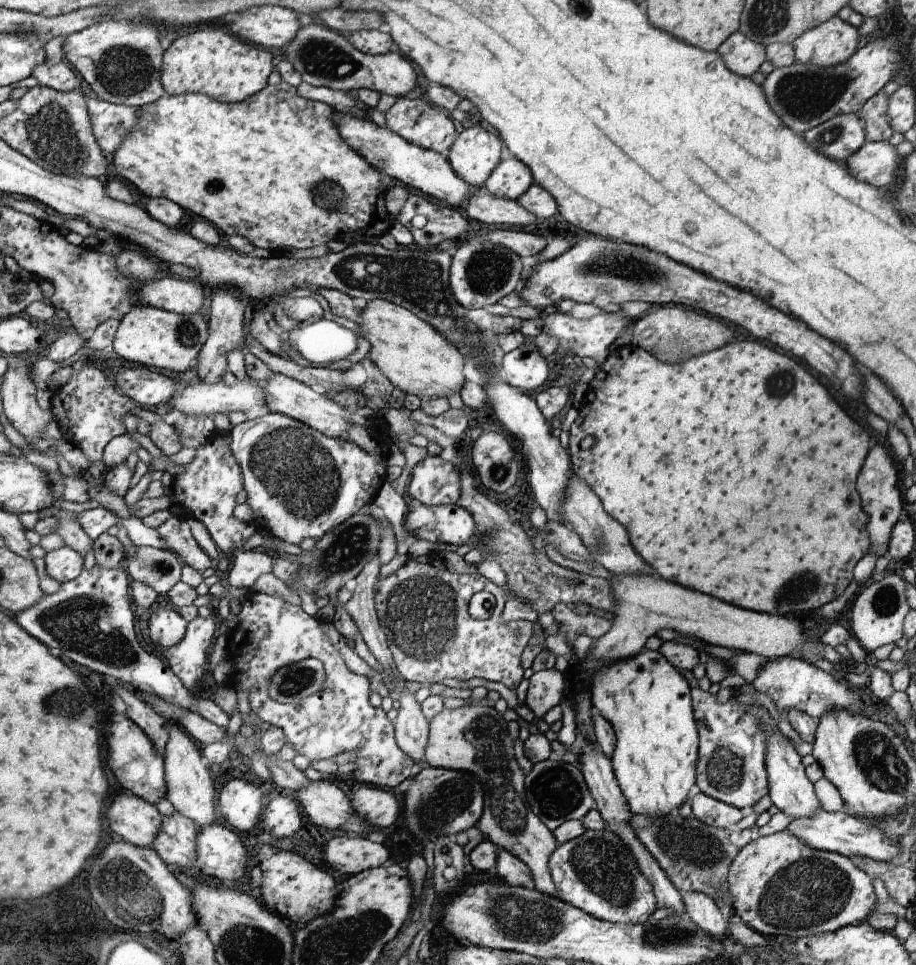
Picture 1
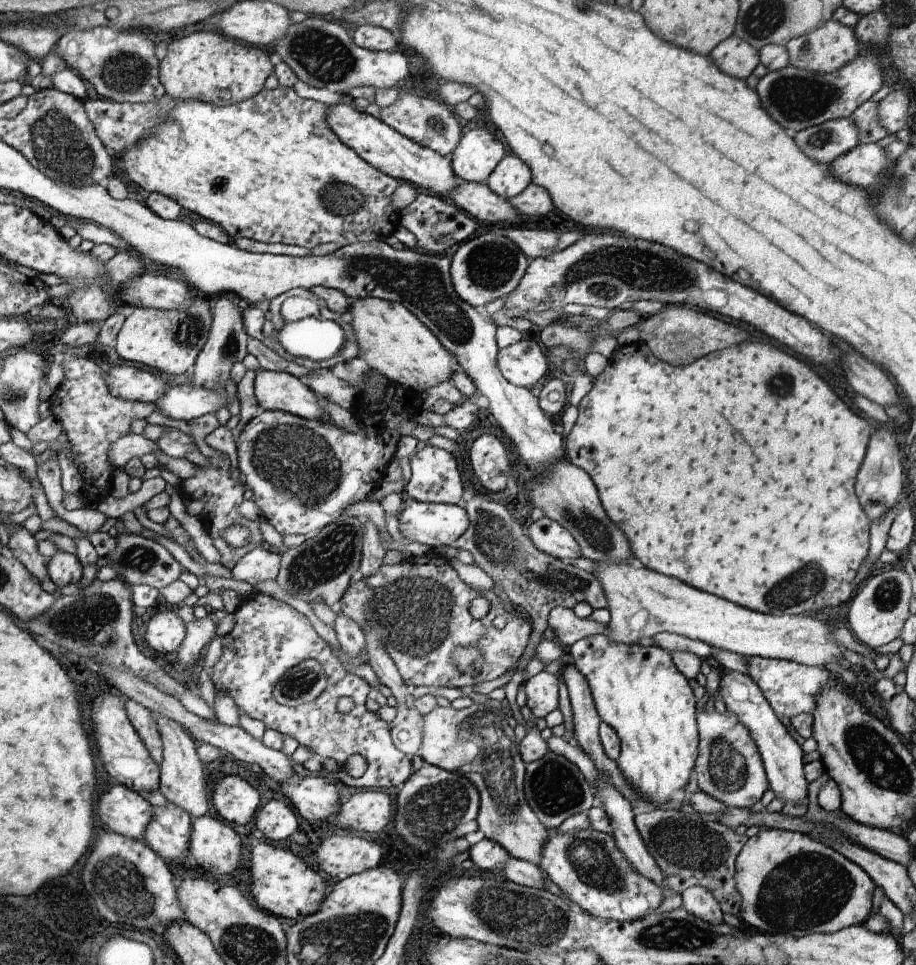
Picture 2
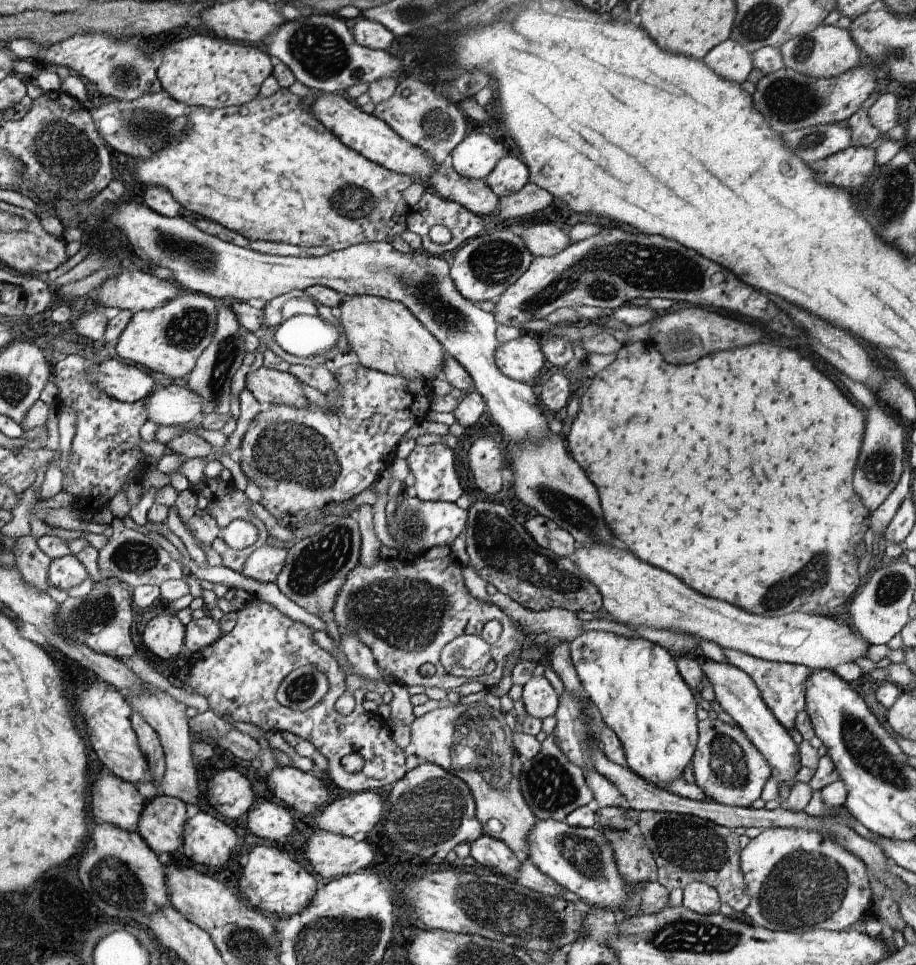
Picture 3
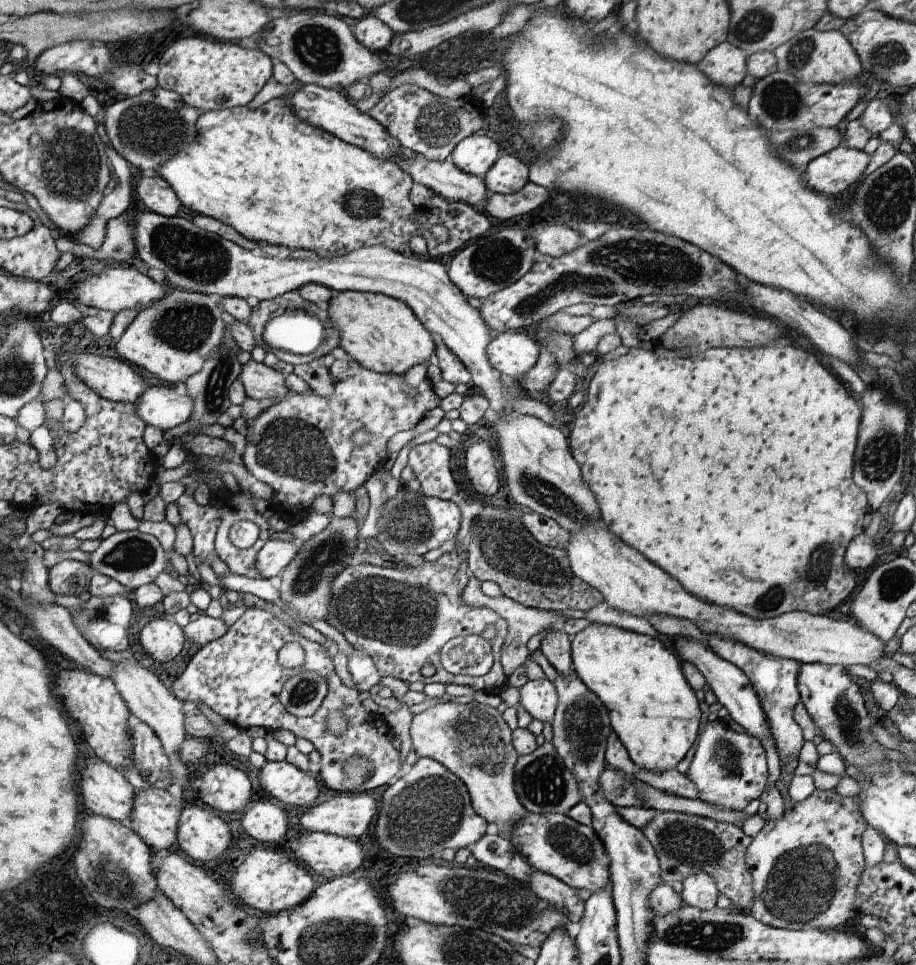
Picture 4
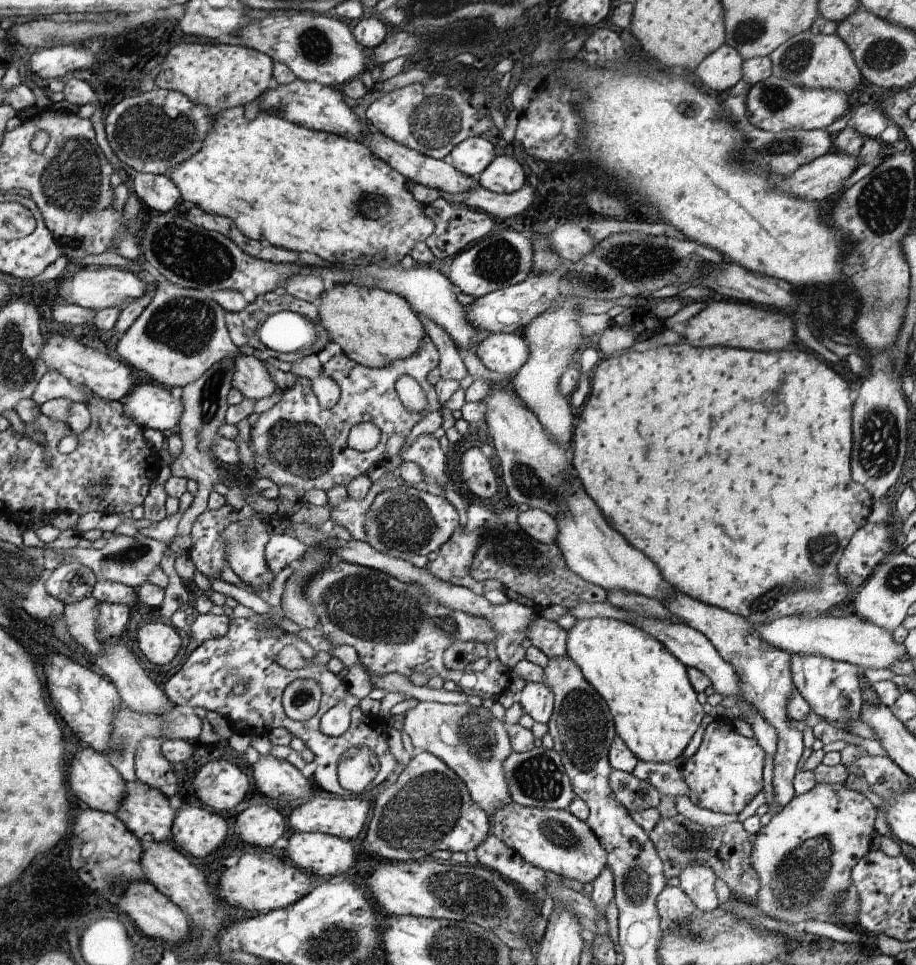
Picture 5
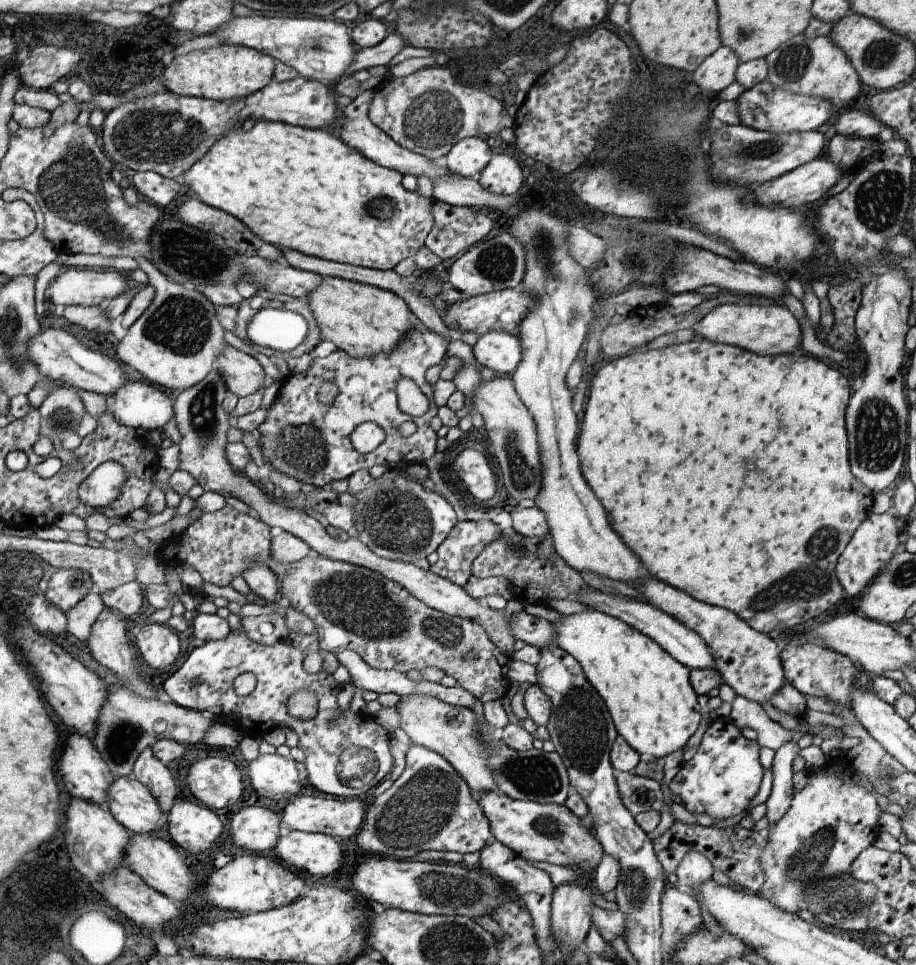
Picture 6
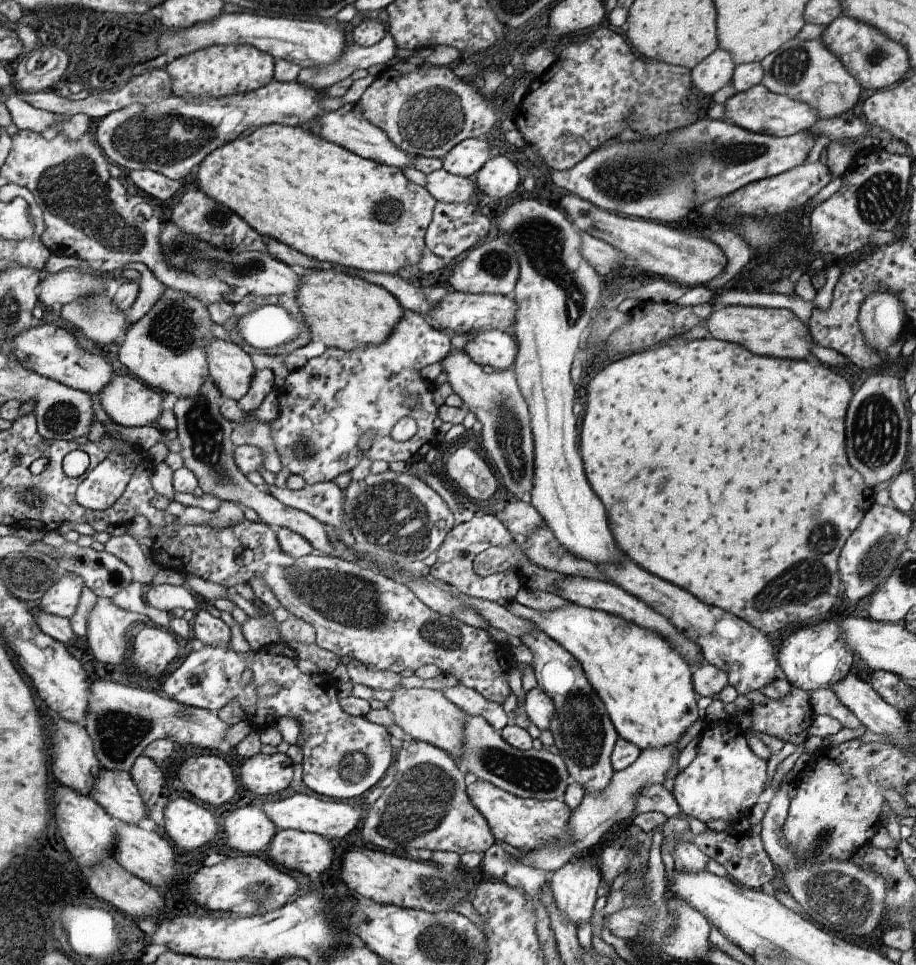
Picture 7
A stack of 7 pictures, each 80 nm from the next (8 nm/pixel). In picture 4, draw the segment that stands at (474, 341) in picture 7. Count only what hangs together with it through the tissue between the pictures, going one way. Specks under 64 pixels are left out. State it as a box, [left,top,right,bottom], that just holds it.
[488,330,540,381]

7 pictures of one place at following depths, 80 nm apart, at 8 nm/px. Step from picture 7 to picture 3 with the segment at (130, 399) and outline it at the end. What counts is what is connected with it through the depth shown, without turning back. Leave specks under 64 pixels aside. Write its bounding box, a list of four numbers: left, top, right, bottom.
[144,386,203,426]

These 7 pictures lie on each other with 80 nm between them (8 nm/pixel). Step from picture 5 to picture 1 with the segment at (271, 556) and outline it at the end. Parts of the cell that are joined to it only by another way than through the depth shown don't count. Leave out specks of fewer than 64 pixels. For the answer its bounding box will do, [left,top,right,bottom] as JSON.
[226,550,273,587]

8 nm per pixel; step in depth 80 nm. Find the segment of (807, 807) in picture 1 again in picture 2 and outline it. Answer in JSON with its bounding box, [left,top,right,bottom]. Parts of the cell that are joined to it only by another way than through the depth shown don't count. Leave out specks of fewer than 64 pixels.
[718,669,808,804]

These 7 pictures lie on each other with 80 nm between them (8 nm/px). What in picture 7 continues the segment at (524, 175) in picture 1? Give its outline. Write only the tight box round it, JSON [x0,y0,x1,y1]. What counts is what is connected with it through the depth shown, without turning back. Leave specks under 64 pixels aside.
[473,156,520,200]

